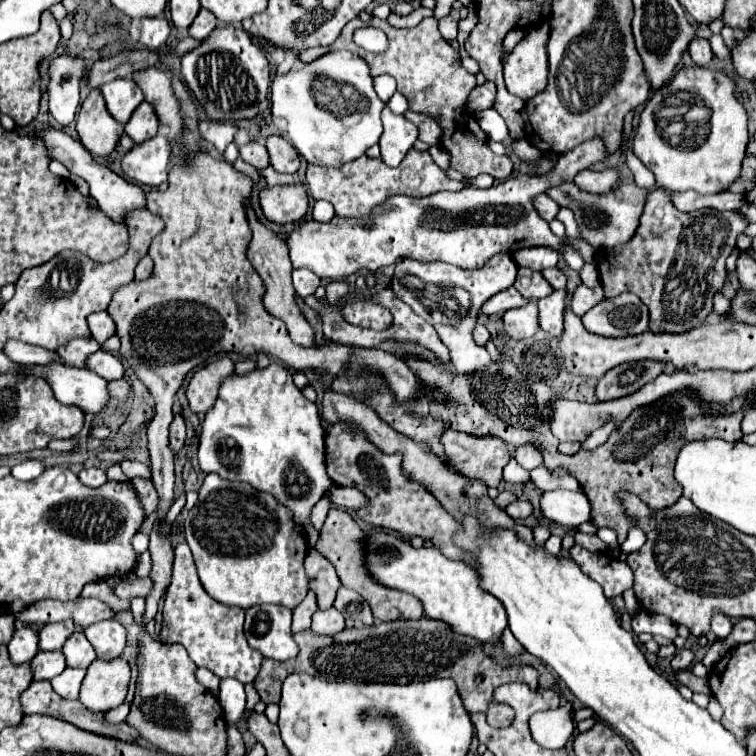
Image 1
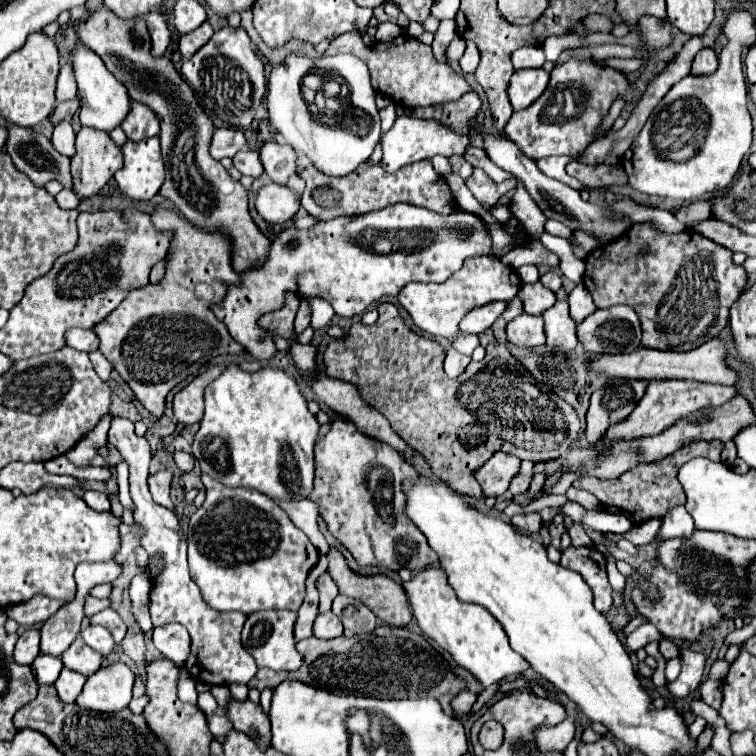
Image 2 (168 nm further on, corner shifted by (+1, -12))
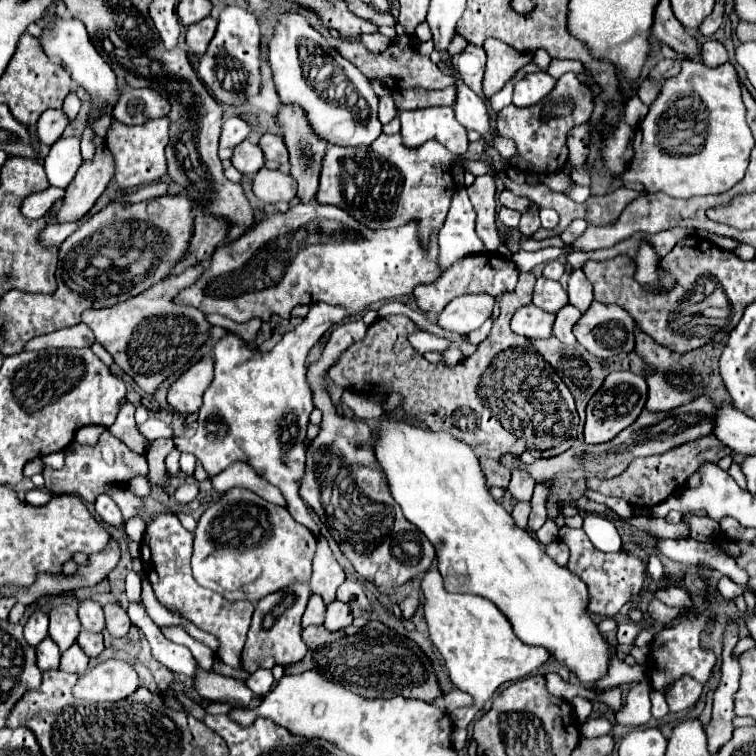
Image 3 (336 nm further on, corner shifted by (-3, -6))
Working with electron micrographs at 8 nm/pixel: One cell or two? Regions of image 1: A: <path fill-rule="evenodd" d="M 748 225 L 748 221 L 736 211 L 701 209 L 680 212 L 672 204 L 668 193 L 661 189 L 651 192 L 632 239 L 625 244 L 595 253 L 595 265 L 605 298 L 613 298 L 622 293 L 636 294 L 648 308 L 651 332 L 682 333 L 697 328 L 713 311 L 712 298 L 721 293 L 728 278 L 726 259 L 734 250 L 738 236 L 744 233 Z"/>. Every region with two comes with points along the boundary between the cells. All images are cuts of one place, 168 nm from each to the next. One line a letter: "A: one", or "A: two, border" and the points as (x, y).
A: one

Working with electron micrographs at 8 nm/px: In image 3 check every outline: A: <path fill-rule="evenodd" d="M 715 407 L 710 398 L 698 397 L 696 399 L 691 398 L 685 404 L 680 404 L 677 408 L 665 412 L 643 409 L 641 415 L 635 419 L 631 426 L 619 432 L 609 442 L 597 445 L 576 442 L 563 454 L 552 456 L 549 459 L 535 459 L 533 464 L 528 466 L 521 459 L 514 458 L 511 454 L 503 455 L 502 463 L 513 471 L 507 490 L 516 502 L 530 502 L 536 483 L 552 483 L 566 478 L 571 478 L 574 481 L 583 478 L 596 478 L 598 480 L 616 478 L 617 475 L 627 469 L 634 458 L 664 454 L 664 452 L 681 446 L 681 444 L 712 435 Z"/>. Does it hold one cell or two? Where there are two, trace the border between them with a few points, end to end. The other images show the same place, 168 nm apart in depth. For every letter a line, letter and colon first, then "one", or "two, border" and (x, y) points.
A: two, border (512, 469), (524, 469), (536, 482)

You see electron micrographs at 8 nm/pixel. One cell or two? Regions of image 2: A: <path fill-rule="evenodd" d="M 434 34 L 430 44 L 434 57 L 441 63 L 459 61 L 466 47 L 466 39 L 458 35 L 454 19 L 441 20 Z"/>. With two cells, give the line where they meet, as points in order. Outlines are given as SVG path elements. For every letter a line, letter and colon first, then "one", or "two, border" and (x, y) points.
A: two, border (458, 35), (446, 47), (445, 57), (447, 61)

